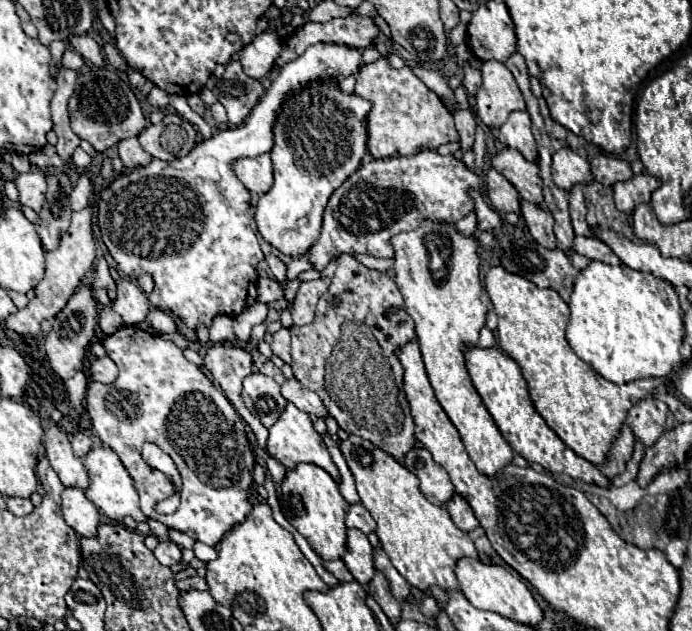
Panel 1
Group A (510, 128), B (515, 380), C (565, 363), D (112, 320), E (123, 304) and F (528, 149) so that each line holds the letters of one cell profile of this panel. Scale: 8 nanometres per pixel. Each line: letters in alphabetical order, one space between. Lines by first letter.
A F
B
C
D
E

